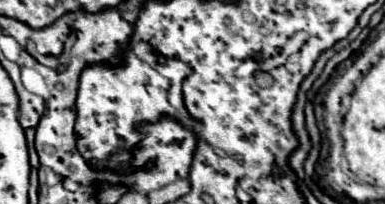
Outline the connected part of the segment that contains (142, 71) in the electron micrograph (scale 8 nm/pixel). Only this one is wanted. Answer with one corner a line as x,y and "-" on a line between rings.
131,49
126,54
126,64
122,68
110,68
110,66
84,68
78,88
80,94
76,98
77,117
74,132
77,137
77,147
86,159
91,159
92,167
99,168
101,163
98,160
105,161
109,156
108,160
123,168
124,172
131,171
128,167
132,160
130,147
142,140
142,134
136,132
136,124
156,122
162,114
178,116
176,108
170,106
166,98
168,88
170,82
162,78
154,66
140,60

